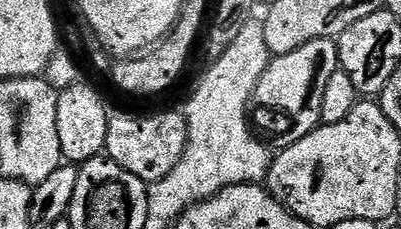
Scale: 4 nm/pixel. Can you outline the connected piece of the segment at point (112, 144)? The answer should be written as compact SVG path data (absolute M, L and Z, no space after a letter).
M163 111L160 115L117 115L112 114L108 121L108 139L105 148L107 158L117 161L121 169L137 176L142 183L154 185L160 183L166 175L173 173L177 161L187 148L187 116L175 111Z

